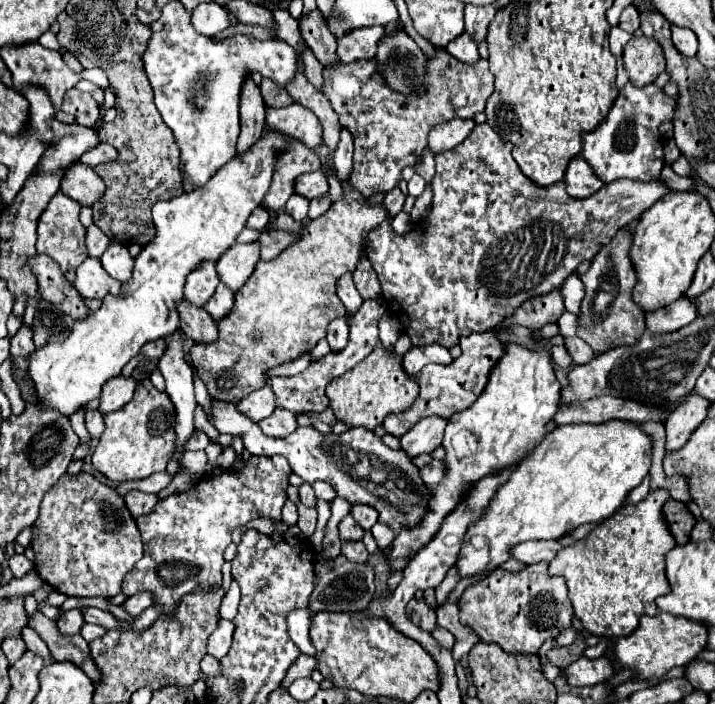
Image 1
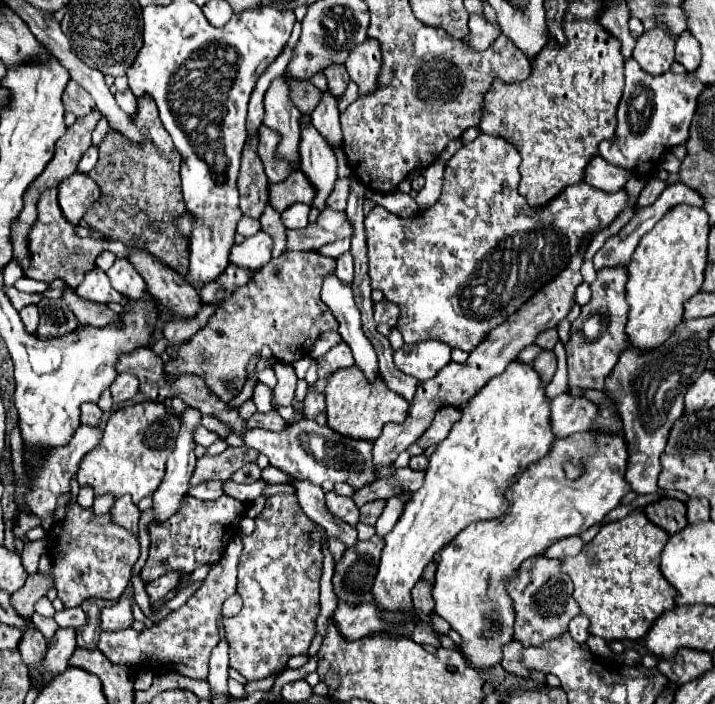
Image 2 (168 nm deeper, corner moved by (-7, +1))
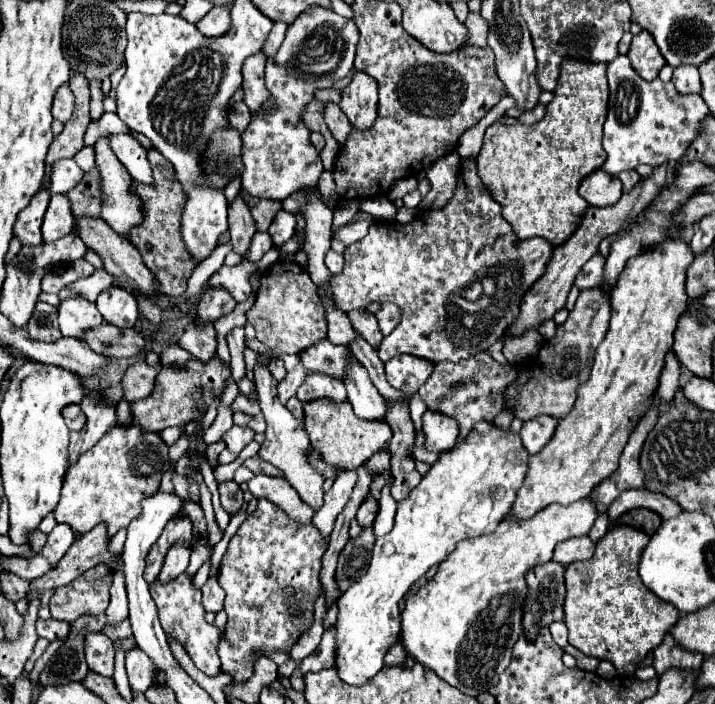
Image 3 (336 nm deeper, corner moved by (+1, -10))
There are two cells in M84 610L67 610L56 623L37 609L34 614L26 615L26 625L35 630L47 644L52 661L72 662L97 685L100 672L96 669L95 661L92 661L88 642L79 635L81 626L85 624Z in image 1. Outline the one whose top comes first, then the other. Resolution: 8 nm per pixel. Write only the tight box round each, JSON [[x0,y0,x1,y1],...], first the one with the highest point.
[[57,608,85,636],[26,609,100,685]]

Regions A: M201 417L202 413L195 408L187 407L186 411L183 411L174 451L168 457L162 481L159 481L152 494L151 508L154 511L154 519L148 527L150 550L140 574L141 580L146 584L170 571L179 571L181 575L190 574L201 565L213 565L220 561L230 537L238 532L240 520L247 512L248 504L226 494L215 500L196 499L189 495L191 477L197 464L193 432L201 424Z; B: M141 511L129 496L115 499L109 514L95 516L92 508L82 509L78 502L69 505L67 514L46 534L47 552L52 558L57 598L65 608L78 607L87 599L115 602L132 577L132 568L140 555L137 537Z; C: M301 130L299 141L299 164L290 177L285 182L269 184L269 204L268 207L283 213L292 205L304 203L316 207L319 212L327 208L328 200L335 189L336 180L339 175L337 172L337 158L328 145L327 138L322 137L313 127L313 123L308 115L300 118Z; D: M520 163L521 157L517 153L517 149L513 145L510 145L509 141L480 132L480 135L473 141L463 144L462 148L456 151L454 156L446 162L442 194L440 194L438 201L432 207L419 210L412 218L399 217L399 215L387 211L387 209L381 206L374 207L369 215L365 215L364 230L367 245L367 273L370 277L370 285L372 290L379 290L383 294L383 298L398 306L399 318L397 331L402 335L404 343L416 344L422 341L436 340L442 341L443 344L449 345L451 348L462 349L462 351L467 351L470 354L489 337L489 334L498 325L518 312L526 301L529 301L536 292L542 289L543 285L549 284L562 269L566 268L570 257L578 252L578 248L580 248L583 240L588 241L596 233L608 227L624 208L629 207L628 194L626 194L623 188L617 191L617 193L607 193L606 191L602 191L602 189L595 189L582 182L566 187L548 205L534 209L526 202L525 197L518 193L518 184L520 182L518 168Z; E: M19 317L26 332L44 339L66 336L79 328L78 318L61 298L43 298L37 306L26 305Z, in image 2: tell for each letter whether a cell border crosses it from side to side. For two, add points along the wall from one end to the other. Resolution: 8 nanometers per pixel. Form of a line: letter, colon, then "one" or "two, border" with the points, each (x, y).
A: two, border (188, 495), (167, 520), (160, 523), (152, 522)
B: two, border (109, 513), (112, 523), (125, 528), (136, 536)
C: two, border (297, 167), (313, 188), (314, 194), (310, 202), (311, 204)
D: one
E: two, border (37, 306), (38, 322), (35, 332)

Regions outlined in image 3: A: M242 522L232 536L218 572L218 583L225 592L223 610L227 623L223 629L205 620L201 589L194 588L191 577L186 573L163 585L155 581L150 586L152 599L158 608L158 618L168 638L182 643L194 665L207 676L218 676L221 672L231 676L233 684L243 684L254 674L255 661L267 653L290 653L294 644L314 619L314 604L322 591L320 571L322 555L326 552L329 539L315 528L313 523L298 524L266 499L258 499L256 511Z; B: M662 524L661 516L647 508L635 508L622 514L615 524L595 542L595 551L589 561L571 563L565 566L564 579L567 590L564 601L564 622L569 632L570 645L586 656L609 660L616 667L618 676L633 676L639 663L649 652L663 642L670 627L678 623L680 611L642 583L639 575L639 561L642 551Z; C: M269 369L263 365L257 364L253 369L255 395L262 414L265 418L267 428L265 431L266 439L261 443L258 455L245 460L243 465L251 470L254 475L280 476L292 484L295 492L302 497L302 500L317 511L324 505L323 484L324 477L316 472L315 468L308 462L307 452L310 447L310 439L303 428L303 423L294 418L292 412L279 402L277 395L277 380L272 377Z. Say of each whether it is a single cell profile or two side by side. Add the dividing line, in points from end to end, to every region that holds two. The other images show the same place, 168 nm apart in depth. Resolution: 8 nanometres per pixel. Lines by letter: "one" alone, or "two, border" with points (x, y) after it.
A: two, border (222, 629), (216, 647), (221, 671)
B: two, border (616, 522), (636, 527), (649, 537)
C: two, border (258, 454), (272, 463), (283, 476)

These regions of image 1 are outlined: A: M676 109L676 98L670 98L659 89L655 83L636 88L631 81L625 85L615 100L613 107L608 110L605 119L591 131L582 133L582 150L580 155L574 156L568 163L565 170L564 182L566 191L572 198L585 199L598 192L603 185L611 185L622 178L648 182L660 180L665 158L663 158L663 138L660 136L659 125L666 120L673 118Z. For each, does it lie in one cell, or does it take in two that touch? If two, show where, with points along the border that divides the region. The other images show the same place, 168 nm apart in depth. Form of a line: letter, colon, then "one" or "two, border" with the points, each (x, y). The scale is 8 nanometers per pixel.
A: two, border (579, 155), (591, 169), (603, 184)

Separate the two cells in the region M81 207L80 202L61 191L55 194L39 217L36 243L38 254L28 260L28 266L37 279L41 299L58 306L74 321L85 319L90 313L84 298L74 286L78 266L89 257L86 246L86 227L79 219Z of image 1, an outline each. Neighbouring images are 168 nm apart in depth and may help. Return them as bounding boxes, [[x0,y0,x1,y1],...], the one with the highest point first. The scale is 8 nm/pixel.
[[37,191,89,283],[28,254,89,321]]

